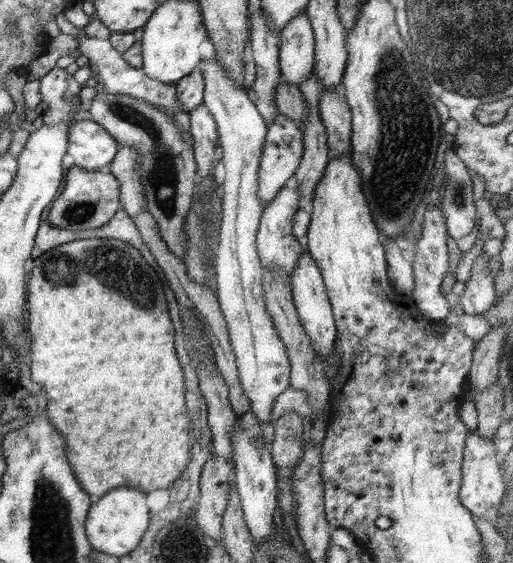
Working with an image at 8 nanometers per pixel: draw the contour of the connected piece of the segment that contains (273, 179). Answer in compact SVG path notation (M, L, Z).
M277 112L268 123L266 140L260 157L257 195L261 200L261 207L269 205L271 200L274 200L277 192L293 180L297 166L301 163L303 152L302 131L299 129L297 122L284 113Z

